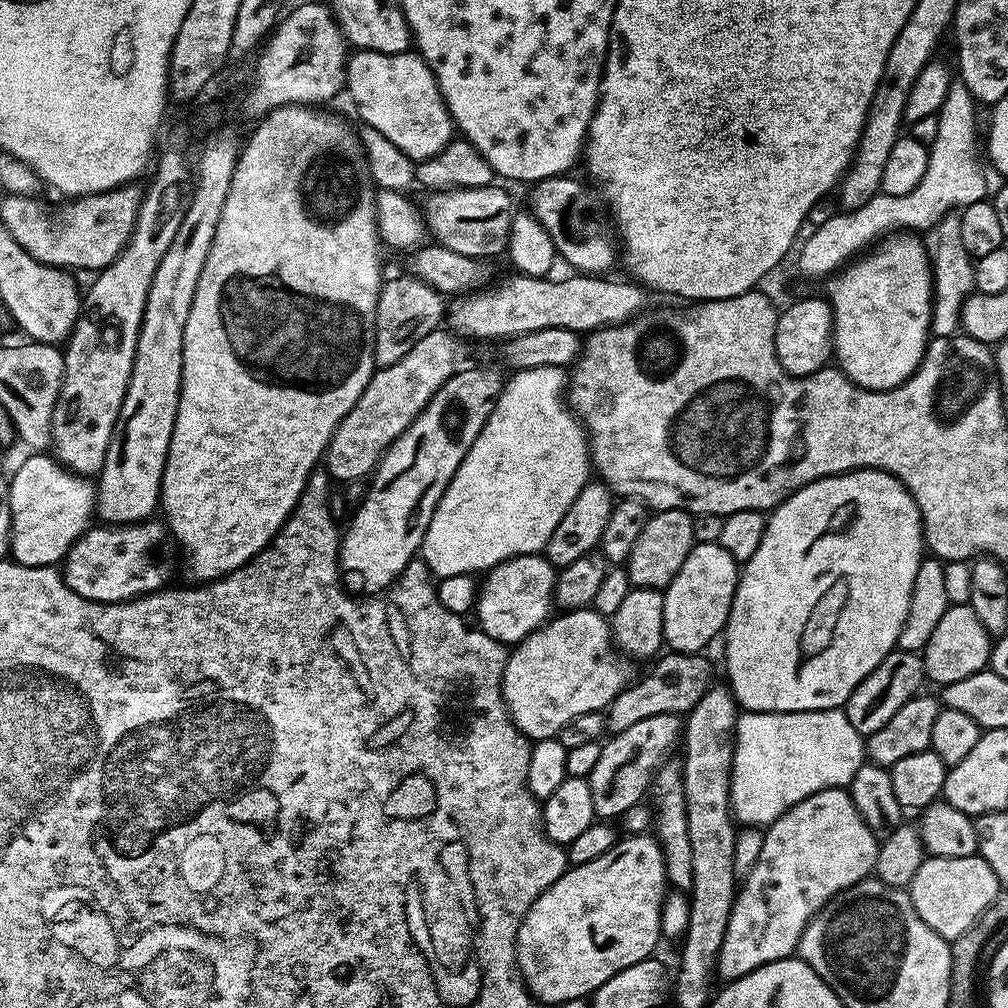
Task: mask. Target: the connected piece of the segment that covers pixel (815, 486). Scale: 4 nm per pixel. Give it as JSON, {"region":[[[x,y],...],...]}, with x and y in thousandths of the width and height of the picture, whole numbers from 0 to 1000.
{"region":[[[850,464],[848,468],[836,468],[834,472],[816,472],[814,476],[804,478],[800,482],[796,482],[786,492],[781,492],[772,503],[765,505],[762,512],[762,521],[756,530],[756,538],[752,542],[752,546],[748,546],[748,550],[743,556],[737,557],[734,563],[734,576],[730,582],[728,589],[728,597],[724,601],[724,609],[722,610],[722,622],[716,628],[716,636],[718,635],[718,655],[722,658],[722,675],[726,689],[730,691],[730,697],[735,703],[744,706],[814,706],[815,704],[836,703],[838,696],[843,692],[843,688],[847,688],[847,685],[854,679],[859,672],[865,668],[875,657],[875,653],[882,651],[885,646],[893,638],[893,626],[897,620],[897,614],[901,608],[903,601],[903,589],[907,585],[907,569],[911,569],[911,562],[913,557],[918,555],[919,541],[917,538],[917,521],[913,518],[913,507],[907,498],[907,494],[901,488],[901,483],[882,468],[874,468],[871,464]]]}

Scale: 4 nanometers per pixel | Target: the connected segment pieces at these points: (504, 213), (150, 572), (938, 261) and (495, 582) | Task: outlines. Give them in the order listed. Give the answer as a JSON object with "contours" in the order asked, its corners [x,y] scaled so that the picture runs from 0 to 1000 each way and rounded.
{"contours":[[[[489,181],[473,187],[447,186],[439,189],[430,189],[425,194],[426,198],[419,202],[421,220],[428,237],[439,246],[450,248],[450,252],[473,256],[485,256],[484,254],[492,254],[495,250],[497,253],[504,245],[510,203],[507,192],[502,188],[495,187],[494,183]]],[[[148,514],[140,516],[138,520],[95,523],[88,523],[86,528],[82,528],[62,557],[63,576],[69,585],[73,585],[73,589],[98,599],[122,599],[124,595],[158,587],[168,578],[166,575],[171,571],[171,563],[177,560],[177,541],[162,515]]],[[[940,210],[924,227],[923,261],[925,263],[925,333],[947,333],[952,325],[952,313],[958,296],[965,293],[966,255],[954,241],[952,210]]],[[[543,551],[511,552],[505,556],[499,556],[497,560],[484,564],[479,575],[472,589],[470,610],[472,609],[476,614],[473,615],[475,623],[498,640],[511,641],[518,638],[530,625],[544,618],[549,610],[548,595],[550,599],[550,592],[554,587],[554,564],[551,560],[547,560]]]]}

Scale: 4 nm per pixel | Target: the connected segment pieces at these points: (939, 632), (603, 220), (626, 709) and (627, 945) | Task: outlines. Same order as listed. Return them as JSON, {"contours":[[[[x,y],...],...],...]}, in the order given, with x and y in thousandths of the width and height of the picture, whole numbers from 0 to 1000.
{"contours":[[[[941,598],[938,609],[931,616],[927,629],[923,629],[923,637],[919,637],[915,648],[917,670],[929,681],[942,677],[951,677],[954,673],[962,673],[962,669],[975,667],[980,663],[980,650],[984,644],[982,629],[970,617],[970,609],[966,609],[964,600]]],[[[561,173],[558,175],[547,175],[546,177],[542,177],[541,179],[531,180],[530,186],[532,187],[528,190],[528,203],[526,203],[526,209],[529,214],[534,216],[534,220],[538,220],[538,224],[540,227],[546,232],[546,236],[550,240],[550,244],[552,245],[552,249],[554,251],[555,257],[557,259],[561,258],[562,261],[564,262],[564,267],[570,268],[575,272],[603,272],[607,265],[610,262],[613,262],[613,238],[609,233],[608,223],[605,221],[605,211],[592,188],[590,186],[582,187],[581,184],[578,183],[575,179],[570,179],[570,174]]],[[[660,646],[650,656],[652,659],[648,661],[647,667],[641,668],[636,675],[628,674],[623,682],[611,689],[609,696],[603,699],[601,703],[602,725],[610,728],[617,724],[625,724],[625,720],[639,715],[640,712],[649,712],[653,708],[675,710],[686,706],[708,679],[706,659],[700,652],[701,650],[689,647]]],[[[623,827],[620,830],[620,833],[619,830],[612,832],[611,838],[605,843],[601,843],[601,847],[597,847],[597,851],[589,851],[589,855],[564,860],[563,864],[558,867],[558,871],[554,871],[550,875],[550,879],[542,882],[526,899],[526,903],[522,903],[522,911],[518,911],[512,932],[512,953],[516,959],[516,965],[520,968],[520,975],[523,976],[524,983],[536,993],[537,997],[552,996],[552,998],[559,998],[563,992],[579,992],[586,989],[587,985],[593,982],[593,978],[597,978],[605,970],[609,970],[609,966],[644,951],[650,945],[647,943],[650,942],[651,936],[656,936],[655,908],[657,907],[660,888],[665,881],[659,845],[655,842],[655,835],[650,828]]]]}

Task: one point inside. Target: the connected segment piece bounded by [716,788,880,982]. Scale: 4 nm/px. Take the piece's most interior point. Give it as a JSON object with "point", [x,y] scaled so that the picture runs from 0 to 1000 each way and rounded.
{"point":[815,839]}

